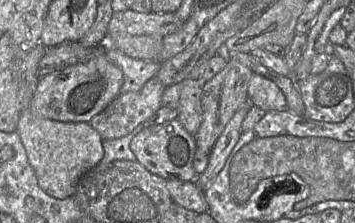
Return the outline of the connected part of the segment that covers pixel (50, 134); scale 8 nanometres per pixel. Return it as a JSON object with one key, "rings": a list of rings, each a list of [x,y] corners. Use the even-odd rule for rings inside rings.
{"rings":[[[30,106],[21,112],[16,132],[20,136],[40,188],[57,199],[72,196],[80,178],[98,165],[104,156],[103,139],[89,123],[46,119]]]}

